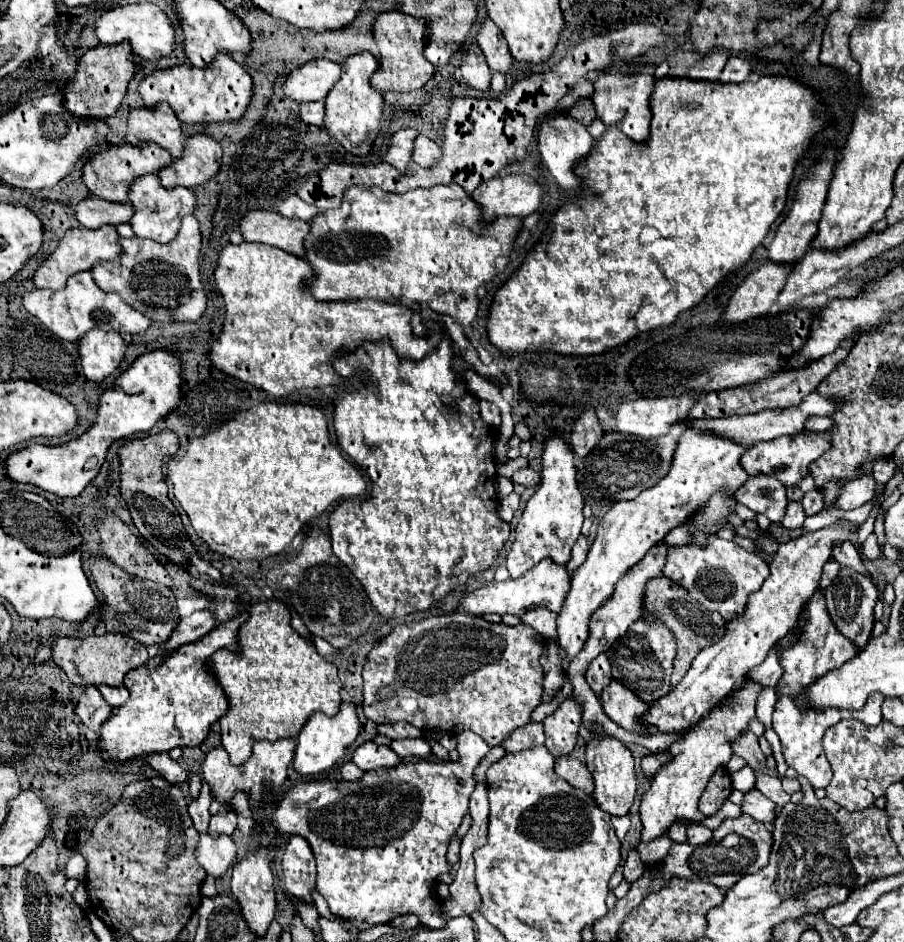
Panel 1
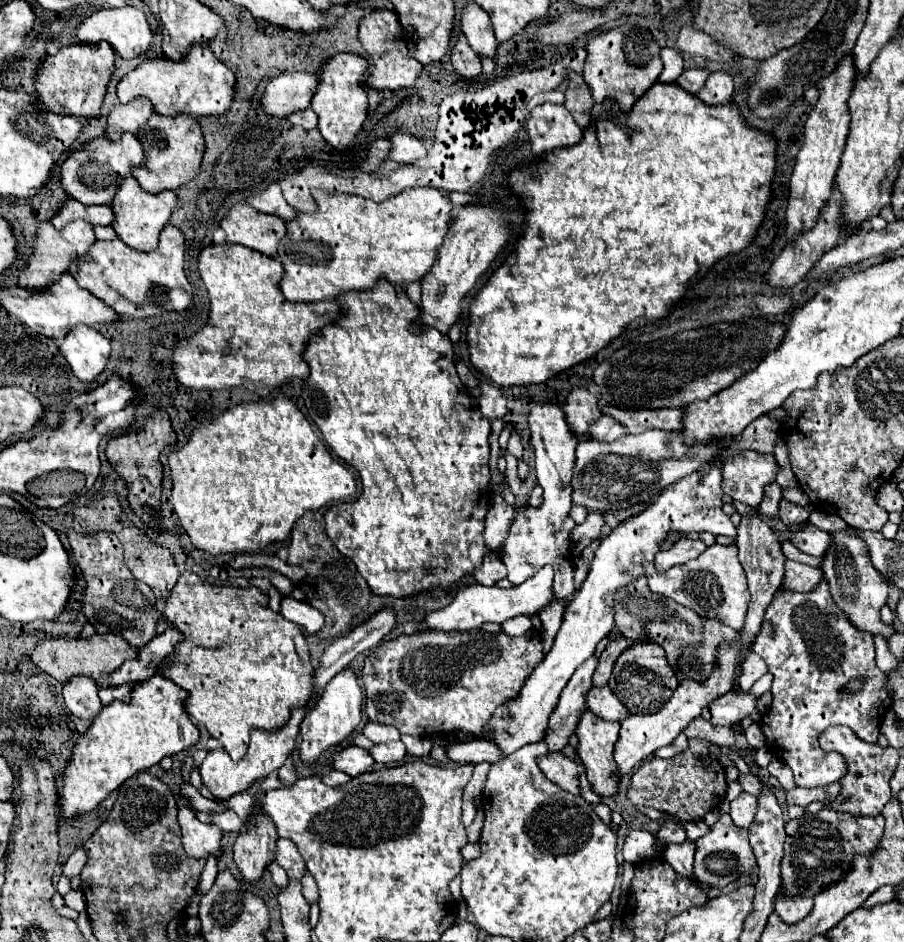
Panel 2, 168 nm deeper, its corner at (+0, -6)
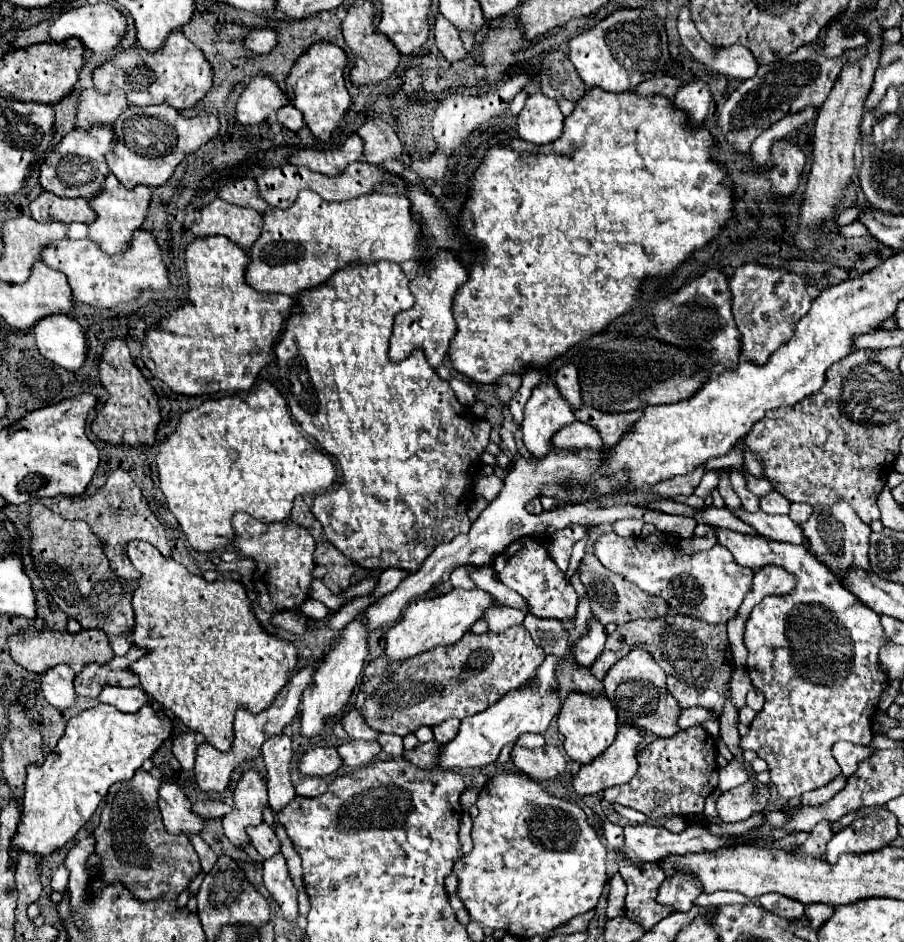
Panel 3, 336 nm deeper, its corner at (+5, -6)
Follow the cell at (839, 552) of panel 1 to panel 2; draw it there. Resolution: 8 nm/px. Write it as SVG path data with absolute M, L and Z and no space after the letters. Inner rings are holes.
M812 524L792 536L792 544L798 550L802 550L806 554L812 554L812 556L818 556L818 558L824 558L826 550L830 546L830 540L832 540L832 536L828 532L822 532Z

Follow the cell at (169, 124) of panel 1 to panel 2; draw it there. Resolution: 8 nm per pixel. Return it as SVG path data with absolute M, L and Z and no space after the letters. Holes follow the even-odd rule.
M136 98L124 106L120 104L112 108L108 116L108 138L120 140L124 132L138 134L138 130L144 128L144 124L152 114L154 114L154 106L150 106L150 100L146 98Z

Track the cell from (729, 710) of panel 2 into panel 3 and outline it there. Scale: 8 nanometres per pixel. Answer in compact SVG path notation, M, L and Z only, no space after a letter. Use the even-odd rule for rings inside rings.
M689 708L689 710L681 712L681 716L677 718L677 722L679 722L677 726L679 726L679 730L685 730L691 726L699 726L705 720L715 720L715 716L705 708Z

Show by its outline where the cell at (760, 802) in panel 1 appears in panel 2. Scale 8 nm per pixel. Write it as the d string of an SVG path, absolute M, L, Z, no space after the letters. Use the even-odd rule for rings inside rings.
M742 792L734 802L730 802L730 816L734 824L740 828L748 828L754 822L756 806L758 806L758 798Z

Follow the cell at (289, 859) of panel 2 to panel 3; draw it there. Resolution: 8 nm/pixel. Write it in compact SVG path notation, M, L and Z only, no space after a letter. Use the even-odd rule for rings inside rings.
M261 822L259 826L249 828L249 840L255 846L255 850L263 856L263 858L271 858L275 852L279 852L279 840L273 832L271 826L267 826L267 822Z

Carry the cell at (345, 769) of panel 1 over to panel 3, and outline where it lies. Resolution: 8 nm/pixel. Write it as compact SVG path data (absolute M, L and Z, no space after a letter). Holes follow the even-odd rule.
M301 778L299 784L295 786L295 792L299 796L307 796L307 798L315 798L321 796L327 790L327 782L323 778Z

